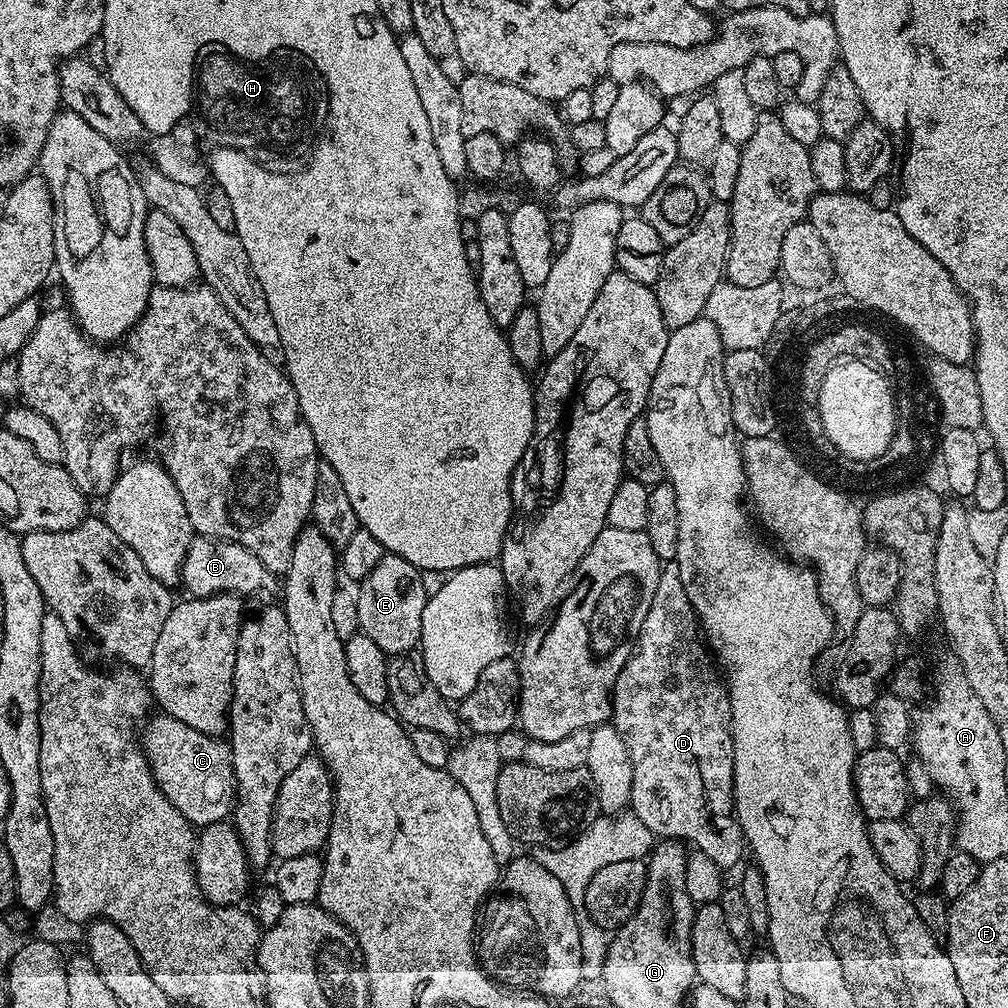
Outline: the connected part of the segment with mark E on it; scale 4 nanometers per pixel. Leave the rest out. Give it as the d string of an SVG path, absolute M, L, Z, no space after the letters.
M385 554L355 589L360 632L373 640L389 658L413 651L419 645L422 610L426 610L428 601L420 573L420 569L406 562L406 558Z

